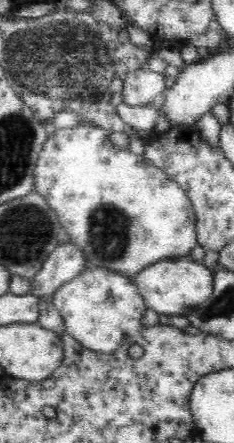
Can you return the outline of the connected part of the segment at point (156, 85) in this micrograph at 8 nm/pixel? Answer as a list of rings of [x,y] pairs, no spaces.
[[[149,69],[129,70],[121,80],[121,101],[132,106],[154,103],[162,95],[164,75]]]

